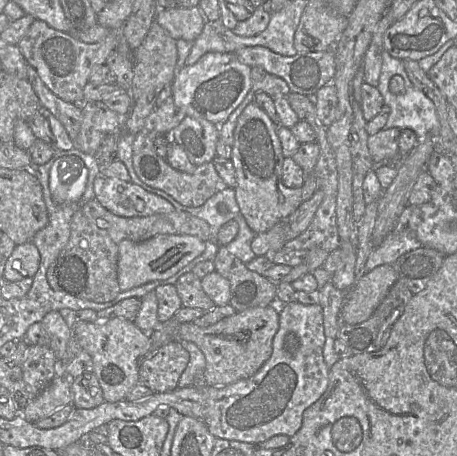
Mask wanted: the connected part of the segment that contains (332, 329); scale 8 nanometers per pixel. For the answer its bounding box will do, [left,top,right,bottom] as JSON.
[319,281,345,368]

